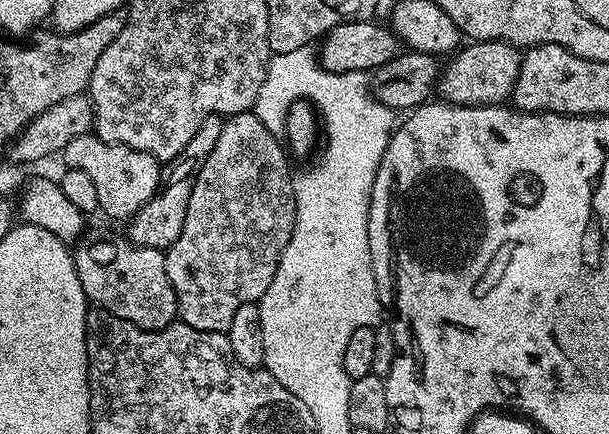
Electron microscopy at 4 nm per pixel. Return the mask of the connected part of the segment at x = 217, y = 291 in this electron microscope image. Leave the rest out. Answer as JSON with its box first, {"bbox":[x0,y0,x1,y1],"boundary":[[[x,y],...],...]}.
{"bbox":[166,110,295,333],"boundary":[[[251,110],[239,112],[235,116],[228,116],[224,119],[223,129],[217,137],[216,144],[213,145],[213,151],[209,153],[209,158],[205,158],[205,166],[201,166],[201,170],[195,176],[193,190],[189,194],[189,206],[185,210],[185,226],[181,226],[181,238],[177,238],[177,242],[173,242],[170,248],[166,249],[169,282],[177,294],[178,319],[202,332],[226,333],[227,327],[233,322],[233,314],[241,310],[241,306],[258,304],[262,300],[265,290],[269,290],[269,282],[273,282],[273,274],[277,274],[281,254],[291,240],[295,225],[295,182],[291,164],[287,161],[288,153],[280,137],[278,140],[275,136],[278,135],[272,129],[267,128],[265,122],[261,122],[261,118],[257,118]]]}

